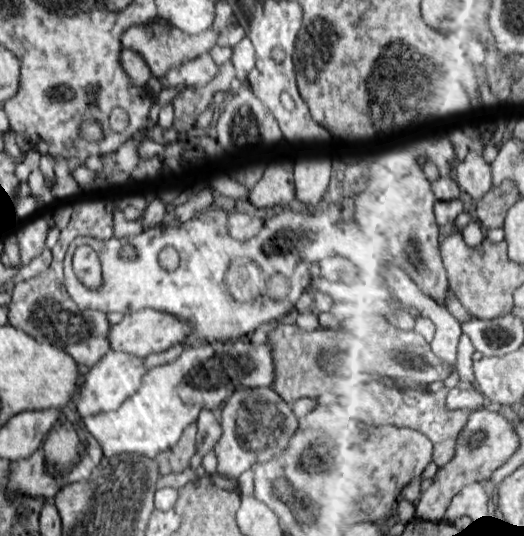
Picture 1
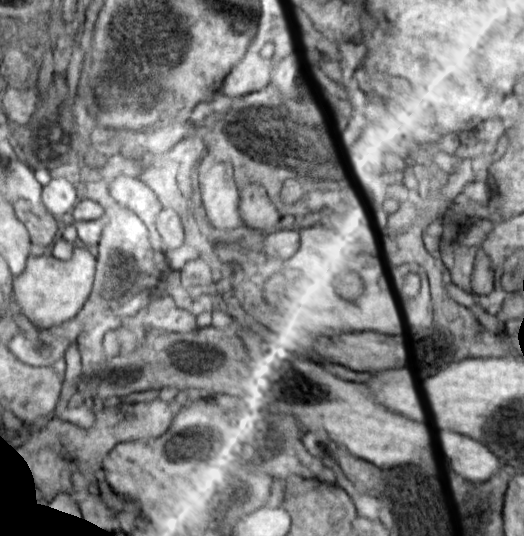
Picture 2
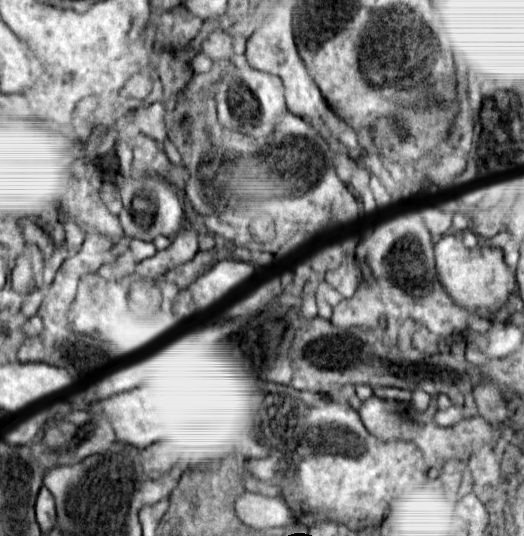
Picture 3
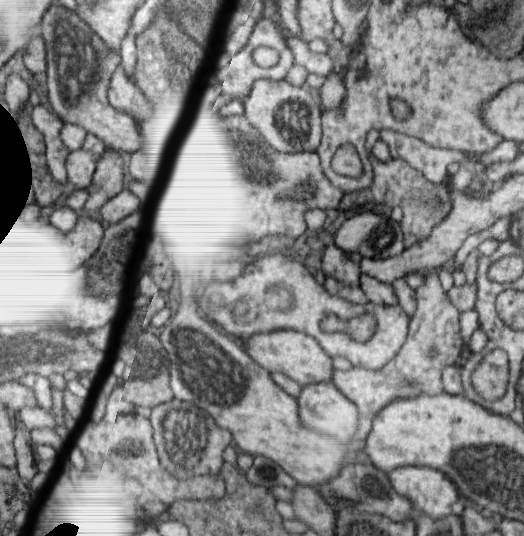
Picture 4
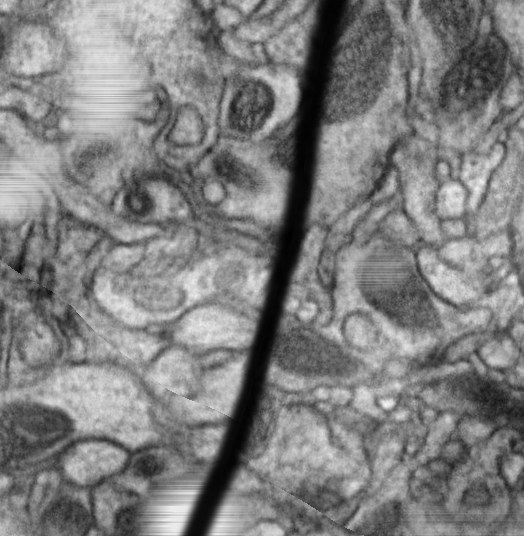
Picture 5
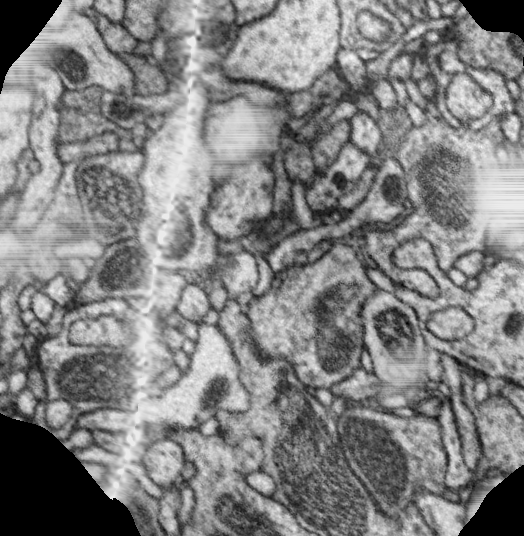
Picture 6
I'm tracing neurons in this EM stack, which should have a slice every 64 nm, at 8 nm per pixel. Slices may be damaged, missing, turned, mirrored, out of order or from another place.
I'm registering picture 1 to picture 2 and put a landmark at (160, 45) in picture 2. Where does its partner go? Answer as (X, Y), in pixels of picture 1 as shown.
(391, 94)

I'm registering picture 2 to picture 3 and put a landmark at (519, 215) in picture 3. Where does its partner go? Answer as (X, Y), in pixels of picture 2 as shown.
(8, 224)

